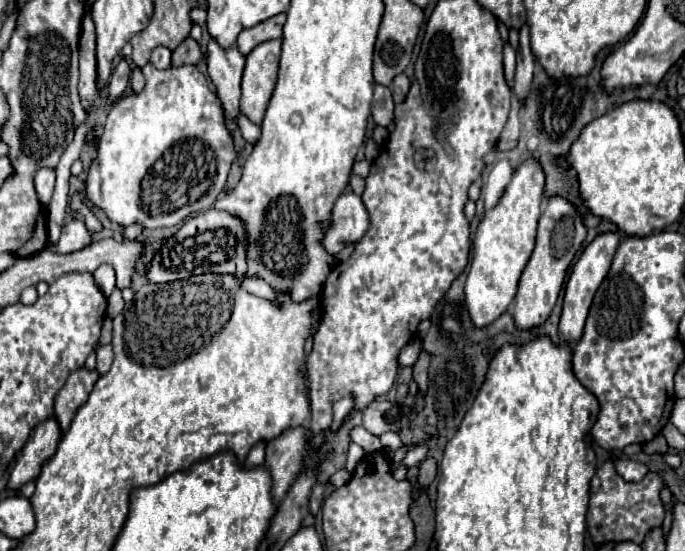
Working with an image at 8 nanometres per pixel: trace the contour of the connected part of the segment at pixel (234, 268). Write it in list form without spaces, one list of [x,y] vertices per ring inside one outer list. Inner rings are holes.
[[[213,208],[201,212],[199,216],[187,218],[183,222],[181,230],[171,240],[167,240],[159,250],[159,254],[153,258],[147,276],[149,282],[175,282],[207,272],[243,276],[247,270],[245,248],[247,248],[247,240],[243,240],[243,224],[239,224],[235,216]],[[207,232],[209,232],[209,240],[207,240]]]

